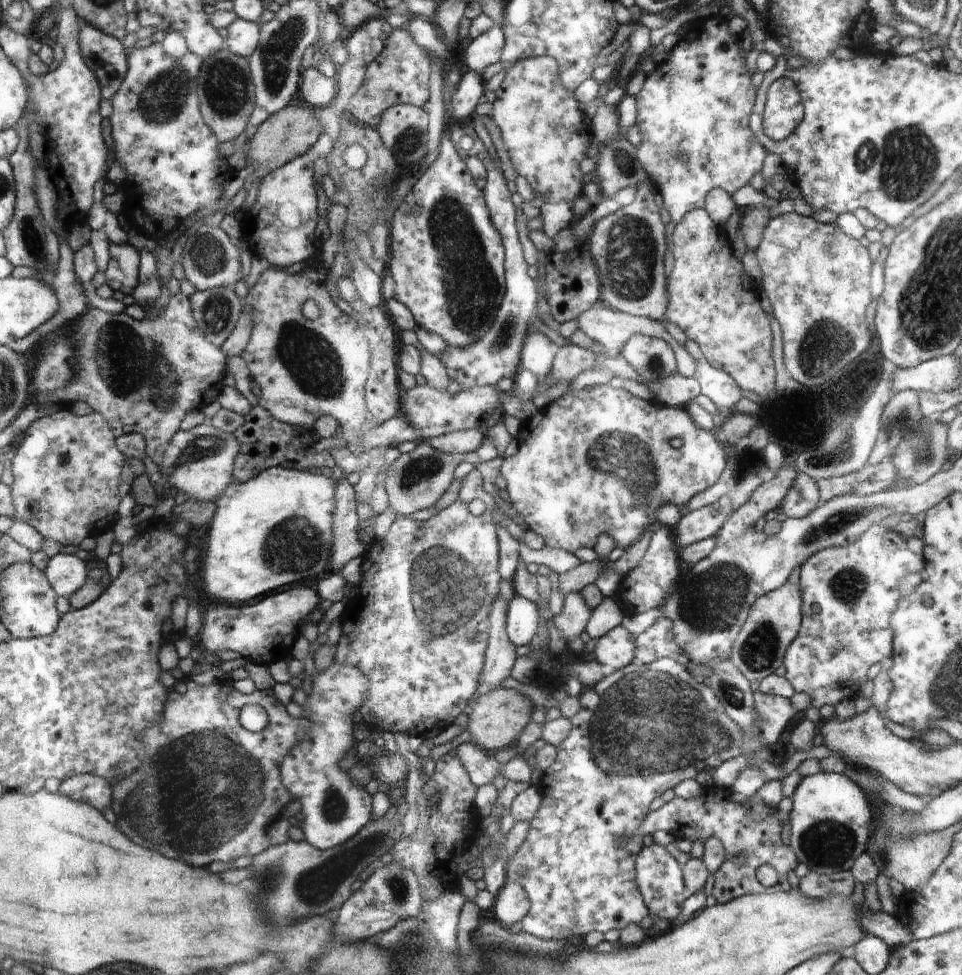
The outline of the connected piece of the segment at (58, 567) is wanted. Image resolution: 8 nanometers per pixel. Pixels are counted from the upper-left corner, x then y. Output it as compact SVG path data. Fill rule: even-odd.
M58 553L50 558L44 571L58 596L69 598L84 584L87 577L85 563L76 554Z

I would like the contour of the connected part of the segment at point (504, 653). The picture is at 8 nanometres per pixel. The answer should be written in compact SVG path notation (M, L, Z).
M498 596L493 602L493 608L487 617L489 648L485 650L485 666L482 669L482 684L489 691L500 687L500 683L512 670L517 653L513 641L508 635L509 601Z

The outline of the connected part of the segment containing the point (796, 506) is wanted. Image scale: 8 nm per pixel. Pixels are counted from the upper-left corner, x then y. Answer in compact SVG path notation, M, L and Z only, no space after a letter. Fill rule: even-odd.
M798 473L784 495L779 511L781 517L799 519L813 511L819 504L817 482L807 474Z

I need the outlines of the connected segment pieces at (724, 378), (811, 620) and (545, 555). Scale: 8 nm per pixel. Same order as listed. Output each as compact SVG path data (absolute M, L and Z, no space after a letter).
M698 360L694 378L701 386L701 393L714 402L724 414L734 414L743 392L737 382L723 370L714 368L706 360Z
M879 524L872 525L853 543L843 547L830 547L813 554L800 567L799 591L803 619L798 636L786 649L783 660L786 680L795 692L808 694L811 706L818 709L824 704L834 706L847 697L858 697L855 687L867 681L868 668L892 654L893 634L890 617L902 598L898 581L905 574L920 573L924 566L924 558L921 555L916 555L901 537L895 537Z
M519 540L519 542L519 555L526 566L532 562L539 565L544 564L544 566L551 568L552 572L559 574L568 572L582 564L574 553L569 553L567 550L548 546L535 550L526 546L523 540Z

